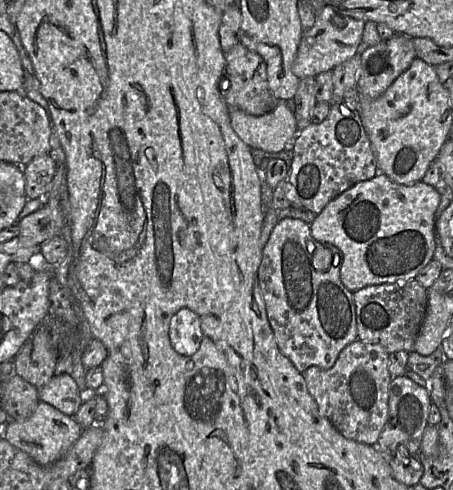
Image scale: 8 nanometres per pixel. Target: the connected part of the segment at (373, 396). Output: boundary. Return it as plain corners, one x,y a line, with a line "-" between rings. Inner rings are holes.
357,339
347,345
329,369
311,366
303,372
319,412
338,432
355,442
376,446
389,412
389,354
378,344

